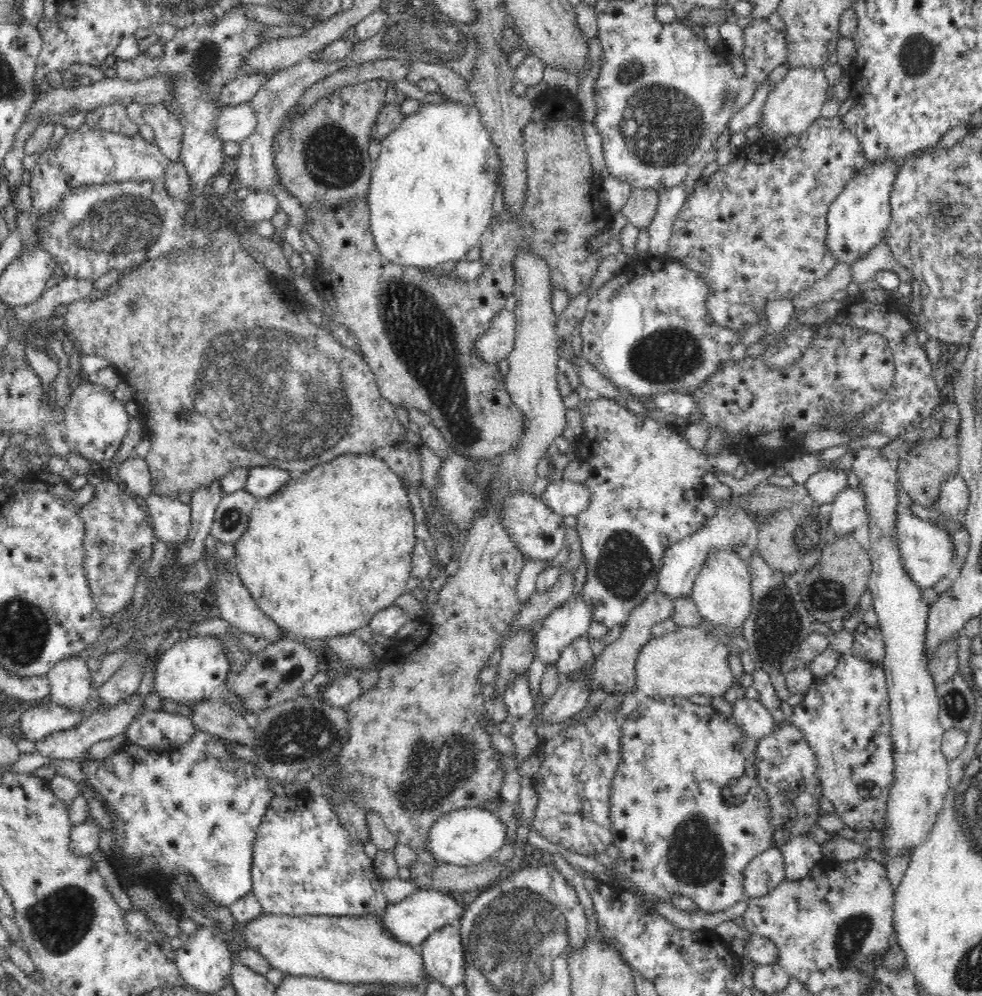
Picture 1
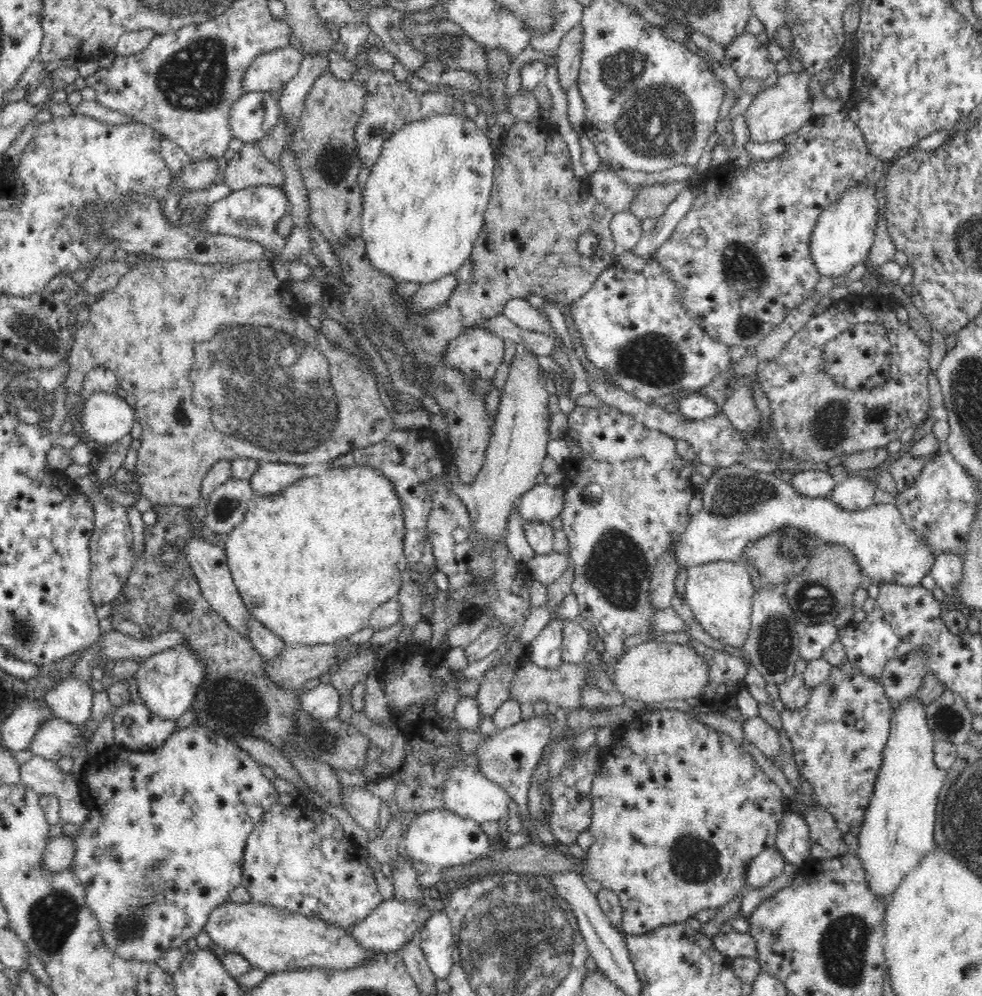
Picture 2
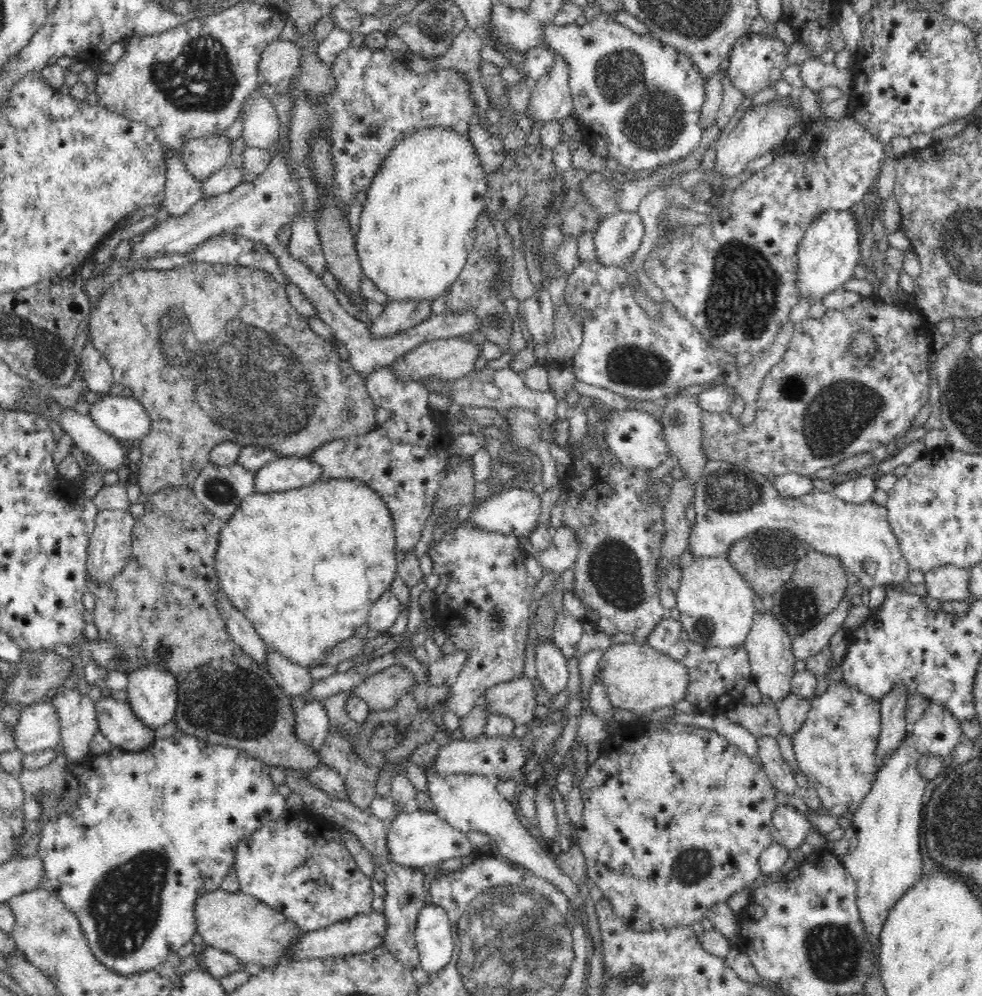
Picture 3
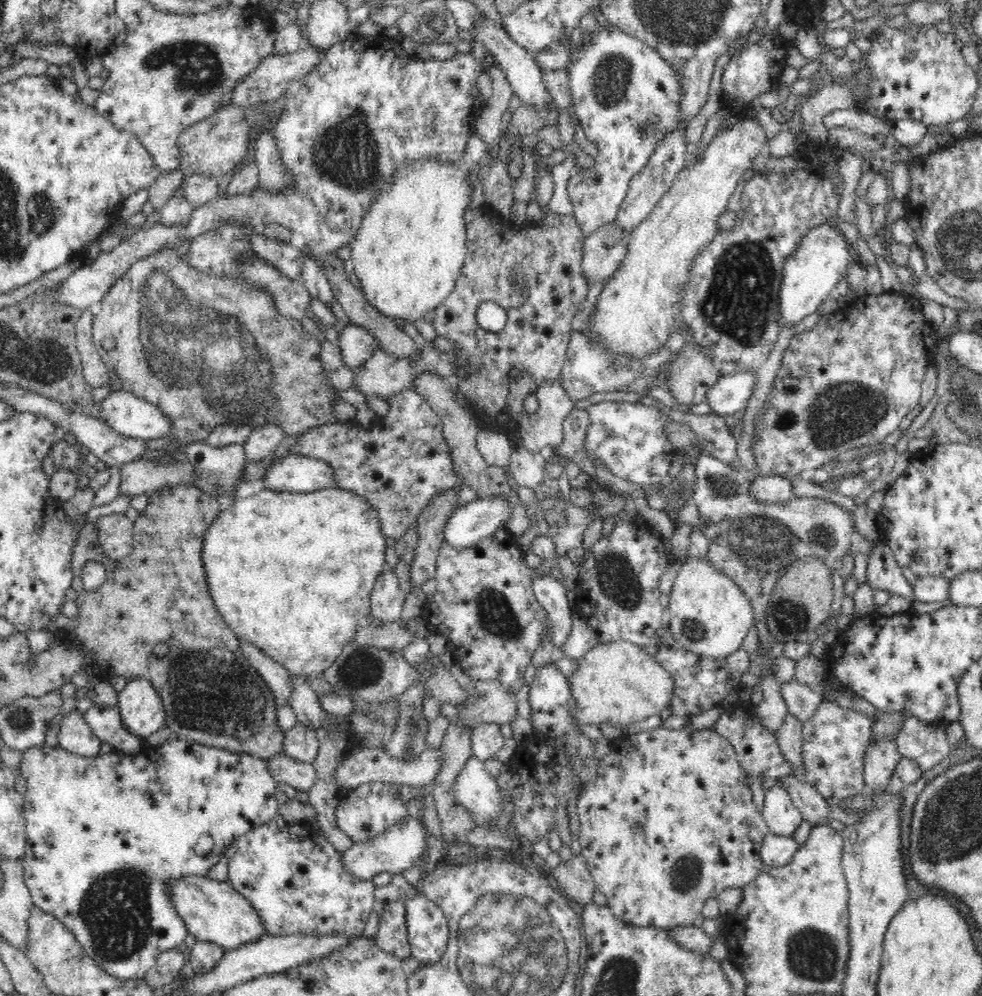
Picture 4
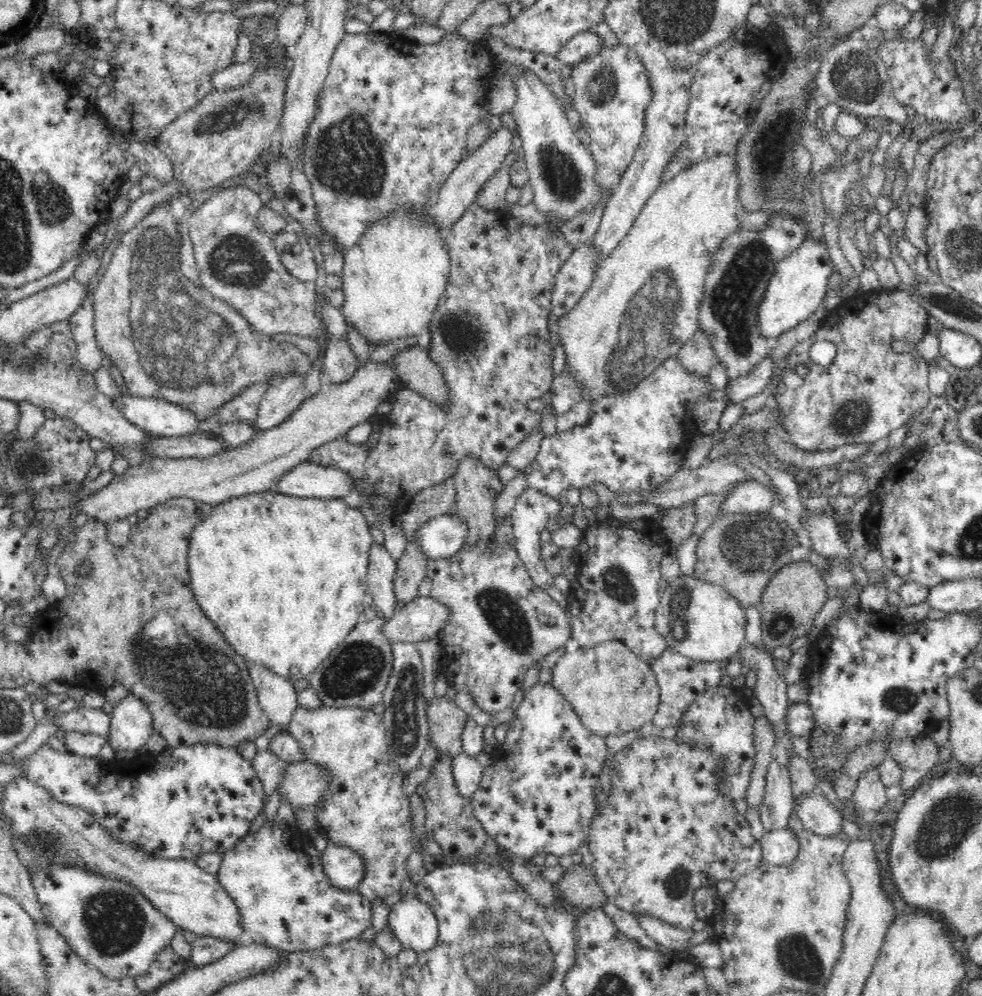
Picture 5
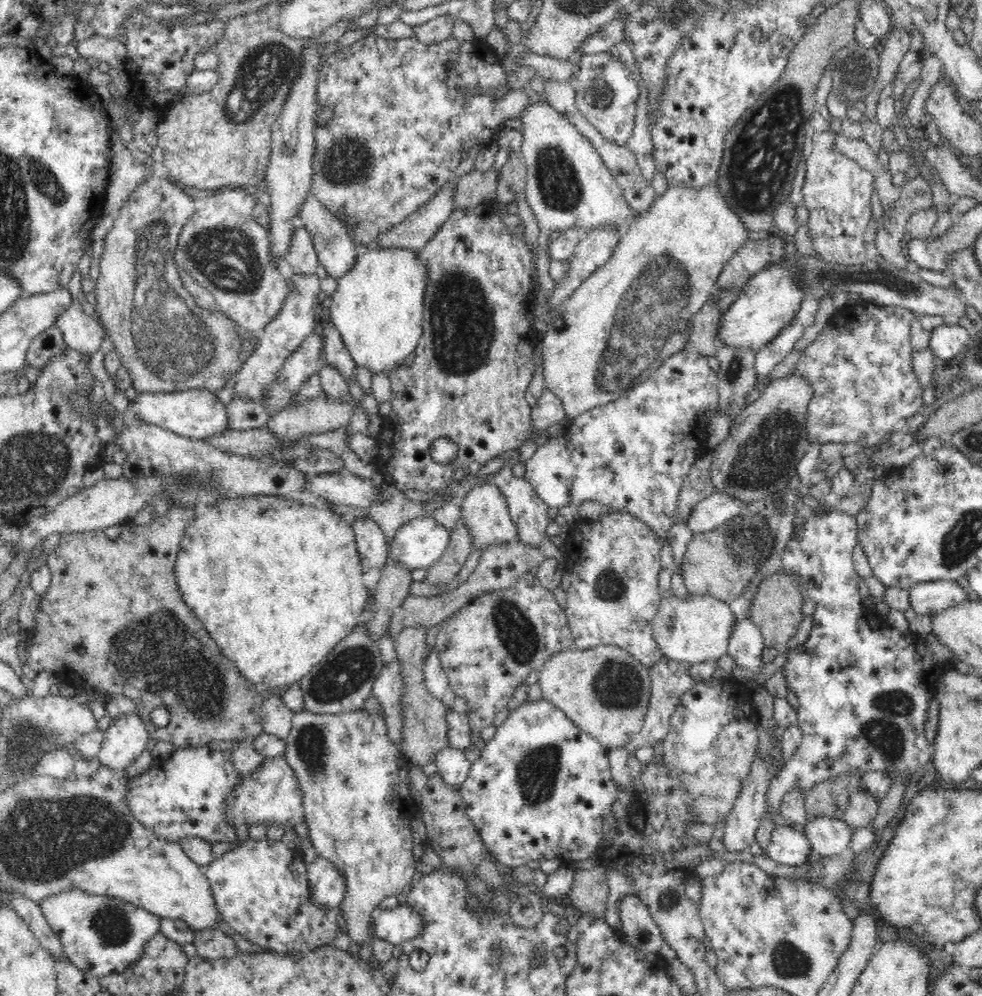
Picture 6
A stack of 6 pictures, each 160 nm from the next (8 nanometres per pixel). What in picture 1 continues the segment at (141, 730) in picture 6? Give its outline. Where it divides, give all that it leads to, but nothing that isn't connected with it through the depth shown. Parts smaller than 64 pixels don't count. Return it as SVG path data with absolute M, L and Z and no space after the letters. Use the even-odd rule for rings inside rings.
M192 636L181 640L174 638L155 663L154 691L161 702L179 702L188 707L207 700L210 694L224 683L229 675L229 658L219 636Z

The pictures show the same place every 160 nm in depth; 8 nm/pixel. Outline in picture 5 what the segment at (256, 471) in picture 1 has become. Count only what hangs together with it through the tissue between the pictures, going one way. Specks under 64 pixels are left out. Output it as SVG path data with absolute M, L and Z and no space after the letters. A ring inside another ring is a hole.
M304 462L284 474L277 492L299 498L342 498L355 488L353 479L338 468Z

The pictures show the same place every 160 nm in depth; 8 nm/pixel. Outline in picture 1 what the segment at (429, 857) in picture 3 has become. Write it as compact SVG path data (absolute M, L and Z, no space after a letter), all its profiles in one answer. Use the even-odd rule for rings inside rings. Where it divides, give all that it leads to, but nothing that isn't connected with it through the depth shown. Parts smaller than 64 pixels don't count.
M479 807L462 808L438 817L430 827L425 848L438 864L472 866L494 858L507 843L506 825L496 813Z

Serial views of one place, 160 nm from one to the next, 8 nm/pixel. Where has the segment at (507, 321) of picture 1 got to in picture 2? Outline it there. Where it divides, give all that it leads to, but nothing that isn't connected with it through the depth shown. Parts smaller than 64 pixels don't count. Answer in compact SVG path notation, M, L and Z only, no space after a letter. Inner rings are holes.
M478 326L446 343L443 361L464 374L492 379L504 358L507 342L487 328Z

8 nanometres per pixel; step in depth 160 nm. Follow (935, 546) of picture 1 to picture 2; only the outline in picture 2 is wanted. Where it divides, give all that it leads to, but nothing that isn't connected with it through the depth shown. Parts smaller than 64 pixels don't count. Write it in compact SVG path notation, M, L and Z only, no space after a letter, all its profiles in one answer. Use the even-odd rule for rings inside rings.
M739 463L730 468L713 468L706 471L708 483L702 492L704 506L697 514L692 515L688 528L674 544L674 553L678 557L678 569L685 566L687 570L693 566L707 562L737 560L744 554L749 542L770 535L774 530L790 527L822 538L825 543L845 546L858 561L864 576L876 584L891 583L901 586L920 585L922 578L929 573L936 556L929 544L908 529L900 511L892 504L872 504L866 510L845 510L828 497L807 497L798 493L792 485L780 480L779 475L752 472L748 466Z

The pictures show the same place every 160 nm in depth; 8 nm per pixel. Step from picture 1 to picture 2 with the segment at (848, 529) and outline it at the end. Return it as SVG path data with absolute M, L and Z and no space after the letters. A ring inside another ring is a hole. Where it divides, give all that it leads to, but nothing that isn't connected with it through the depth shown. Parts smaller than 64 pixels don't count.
M856 473L838 481L830 498L845 510L866 510L874 504L874 490L866 475Z

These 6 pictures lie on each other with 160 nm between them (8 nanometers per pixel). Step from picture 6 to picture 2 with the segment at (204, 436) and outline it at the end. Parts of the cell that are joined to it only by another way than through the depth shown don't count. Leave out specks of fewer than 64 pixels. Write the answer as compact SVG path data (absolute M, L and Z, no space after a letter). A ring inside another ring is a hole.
M98 391L86 397L81 410L84 439L97 452L131 434L135 408L115 393Z

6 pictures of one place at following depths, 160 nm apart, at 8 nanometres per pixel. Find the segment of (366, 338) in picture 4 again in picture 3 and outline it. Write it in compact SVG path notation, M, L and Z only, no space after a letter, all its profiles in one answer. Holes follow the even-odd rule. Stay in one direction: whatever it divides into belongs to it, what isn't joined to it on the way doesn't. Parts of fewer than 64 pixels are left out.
M398 300L390 302L379 317L372 321L368 332L374 338L391 337L404 332L425 320L432 314L433 300Z

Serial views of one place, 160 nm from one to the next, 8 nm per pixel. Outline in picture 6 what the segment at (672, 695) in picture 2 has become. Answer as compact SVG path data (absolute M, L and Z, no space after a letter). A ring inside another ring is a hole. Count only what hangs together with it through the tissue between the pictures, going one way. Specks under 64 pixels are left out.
M600 645L594 648L568 650L553 654L538 672L542 698L556 705L574 722L576 727L594 737L606 749L620 748L630 742L642 730L651 697L649 669L626 650L616 645Z

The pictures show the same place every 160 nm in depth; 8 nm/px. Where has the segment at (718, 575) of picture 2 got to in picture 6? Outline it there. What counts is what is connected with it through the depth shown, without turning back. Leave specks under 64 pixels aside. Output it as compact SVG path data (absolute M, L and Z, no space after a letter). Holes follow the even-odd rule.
M666 592L662 594L659 609L652 622L654 640L664 658L676 662L698 664L717 661L720 656L727 654L736 619L737 616L728 603L709 595L691 595L691 598L680 599Z

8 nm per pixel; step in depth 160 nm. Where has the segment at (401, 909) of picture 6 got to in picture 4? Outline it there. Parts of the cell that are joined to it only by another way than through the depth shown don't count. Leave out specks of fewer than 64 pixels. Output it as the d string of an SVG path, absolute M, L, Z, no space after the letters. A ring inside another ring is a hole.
M423 894L409 898L405 902L405 911L412 955L421 965L440 962L450 936L448 919L444 913Z

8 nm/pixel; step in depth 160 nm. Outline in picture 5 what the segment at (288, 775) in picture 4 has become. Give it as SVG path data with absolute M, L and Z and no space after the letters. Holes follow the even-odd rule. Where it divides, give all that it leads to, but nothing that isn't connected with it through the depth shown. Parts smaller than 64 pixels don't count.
M269 749L256 751L251 765L262 783L265 798L272 796L281 783L287 762Z

